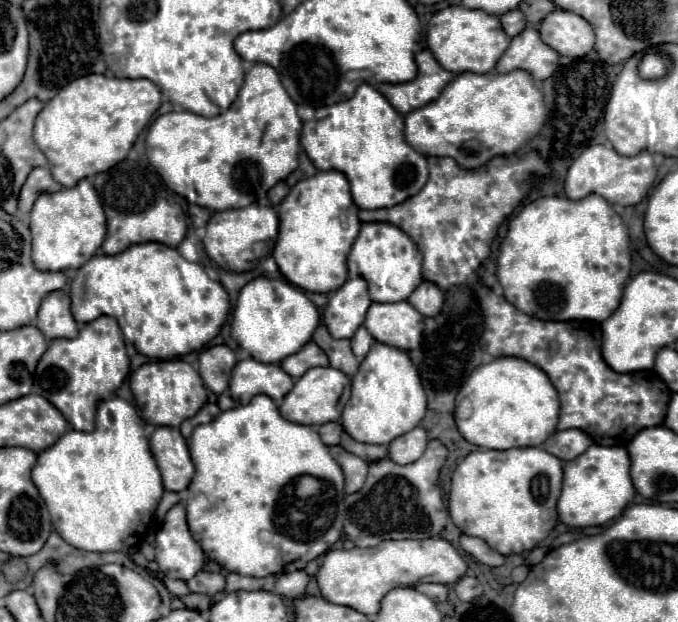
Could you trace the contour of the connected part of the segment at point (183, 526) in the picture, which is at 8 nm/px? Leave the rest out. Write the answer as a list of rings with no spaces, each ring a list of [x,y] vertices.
[[[184,504],[172,506],[168,510],[168,514],[166,514],[164,526],[156,536],[156,562],[158,562],[160,570],[166,576],[176,578],[176,580],[190,580],[204,566],[204,552],[202,552],[200,544],[190,536],[188,522],[186,522],[186,506]]]

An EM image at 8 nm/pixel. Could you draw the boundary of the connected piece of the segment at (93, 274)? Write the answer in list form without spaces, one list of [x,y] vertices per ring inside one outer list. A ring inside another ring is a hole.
[[[144,242],[134,244],[128,250],[114,254],[114,256],[92,256],[76,274],[76,280],[70,284],[70,298],[72,298],[72,316],[76,322],[90,322],[98,316],[114,316],[118,320],[122,334],[136,346],[136,350],[148,358],[170,360],[194,350],[200,350],[208,344],[222,328],[228,318],[230,302],[228,294],[220,282],[208,278],[200,264],[186,262],[174,248],[158,244],[158,242]]]

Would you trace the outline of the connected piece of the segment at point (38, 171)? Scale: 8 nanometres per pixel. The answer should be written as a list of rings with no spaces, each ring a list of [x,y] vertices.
[[[48,166],[34,168],[28,174],[28,178],[26,178],[24,186],[22,186],[22,192],[20,192],[20,198],[18,198],[18,210],[22,214],[28,214],[32,210],[32,204],[38,198],[38,194],[42,194],[42,192],[58,192],[60,188],[62,186],[52,178]]]

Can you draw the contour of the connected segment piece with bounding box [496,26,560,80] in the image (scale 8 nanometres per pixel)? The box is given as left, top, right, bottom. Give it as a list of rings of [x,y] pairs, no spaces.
[[[530,26],[512,38],[508,50],[496,64],[496,72],[512,72],[522,68],[536,80],[546,80],[556,72],[558,58],[558,52],[544,44],[540,40],[540,32]]]

